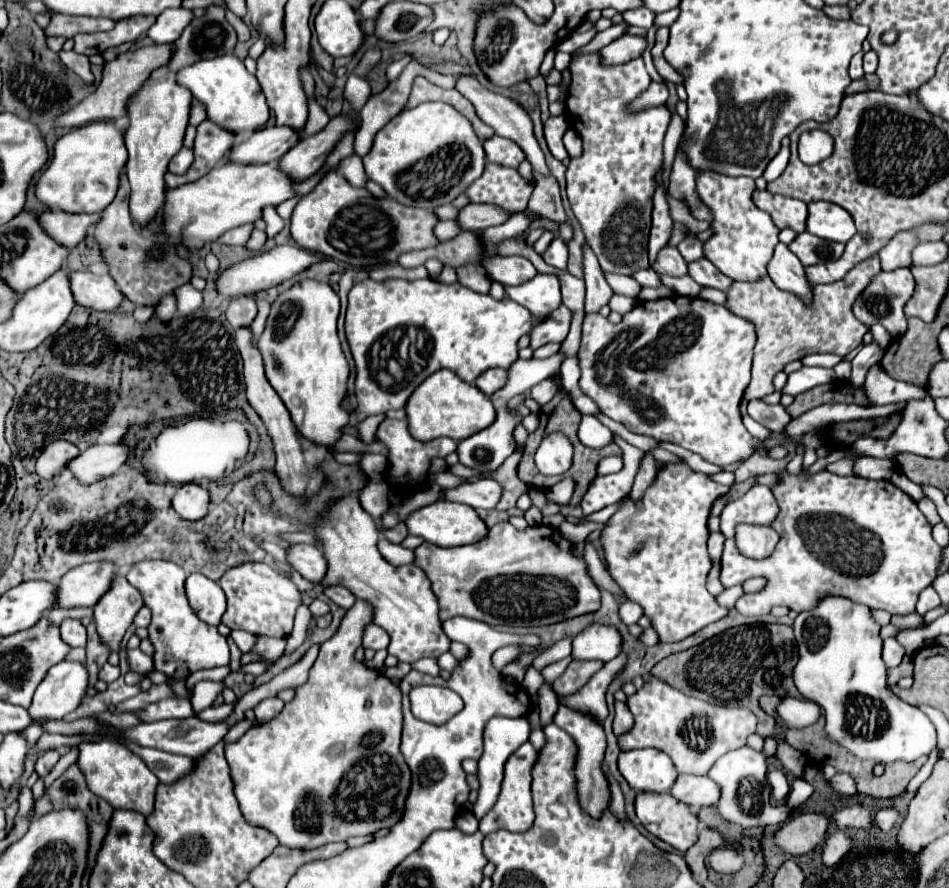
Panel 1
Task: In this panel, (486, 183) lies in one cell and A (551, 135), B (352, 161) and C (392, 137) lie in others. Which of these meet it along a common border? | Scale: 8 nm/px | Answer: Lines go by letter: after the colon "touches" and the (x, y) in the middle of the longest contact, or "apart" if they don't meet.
A: apart
B: apart
C: touches (476, 179)

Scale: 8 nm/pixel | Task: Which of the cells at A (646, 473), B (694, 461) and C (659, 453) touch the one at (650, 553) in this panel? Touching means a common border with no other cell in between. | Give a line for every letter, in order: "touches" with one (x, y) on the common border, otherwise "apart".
A: touches (645, 490)
B: touches (693, 469)
C: touches (672, 462)

